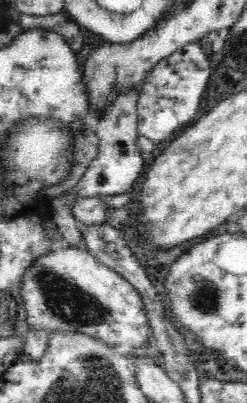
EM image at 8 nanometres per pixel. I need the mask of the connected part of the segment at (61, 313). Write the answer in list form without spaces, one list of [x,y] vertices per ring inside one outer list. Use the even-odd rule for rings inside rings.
[[[64,244],[41,254],[25,270],[18,286],[28,329],[82,333],[117,347],[137,347],[151,331],[139,291],[85,248]]]

